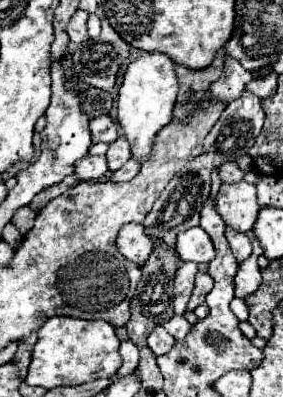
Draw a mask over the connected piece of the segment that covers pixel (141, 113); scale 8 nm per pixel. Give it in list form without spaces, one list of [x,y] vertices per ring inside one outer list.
[[[140,53],[140,57],[132,61],[124,73],[124,81],[118,91],[118,121],[138,163],[148,161],[158,131],[172,121],[176,95],[178,81],[174,75],[174,63],[162,53]]]

